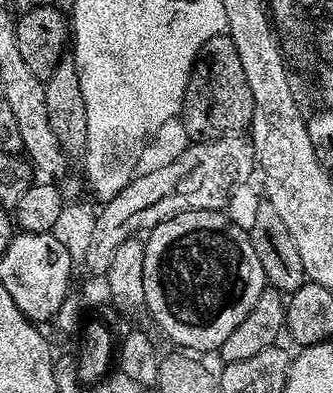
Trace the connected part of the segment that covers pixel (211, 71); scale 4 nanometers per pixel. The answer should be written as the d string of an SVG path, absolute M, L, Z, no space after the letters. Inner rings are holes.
M225 34L210 38L204 43L202 59L197 63L184 95L182 121L184 120L185 130L192 135L191 139L196 142L217 140L223 136L240 134L251 125L253 110L254 98L250 90L250 82L246 80L246 70L242 68L242 58L238 54L238 50L234 48L231 36Z

